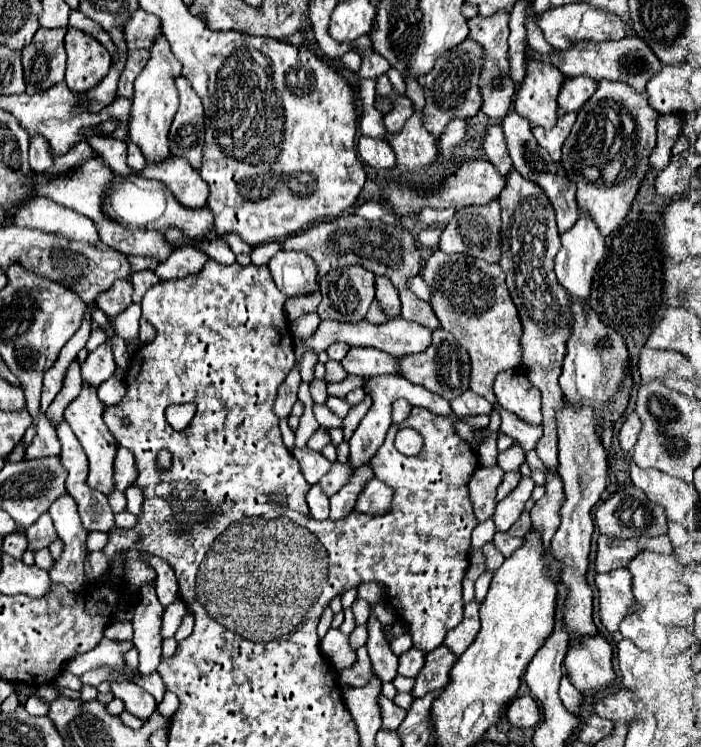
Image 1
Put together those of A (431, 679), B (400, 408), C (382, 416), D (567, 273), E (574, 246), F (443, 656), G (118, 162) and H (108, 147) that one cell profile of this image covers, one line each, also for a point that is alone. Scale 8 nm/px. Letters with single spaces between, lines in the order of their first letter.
A F
B
C
D E
G H

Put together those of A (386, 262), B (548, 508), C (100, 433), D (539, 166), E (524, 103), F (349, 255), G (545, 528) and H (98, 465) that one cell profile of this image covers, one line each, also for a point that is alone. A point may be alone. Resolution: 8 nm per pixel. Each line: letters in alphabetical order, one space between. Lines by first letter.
A F
B G
C H
D
E

